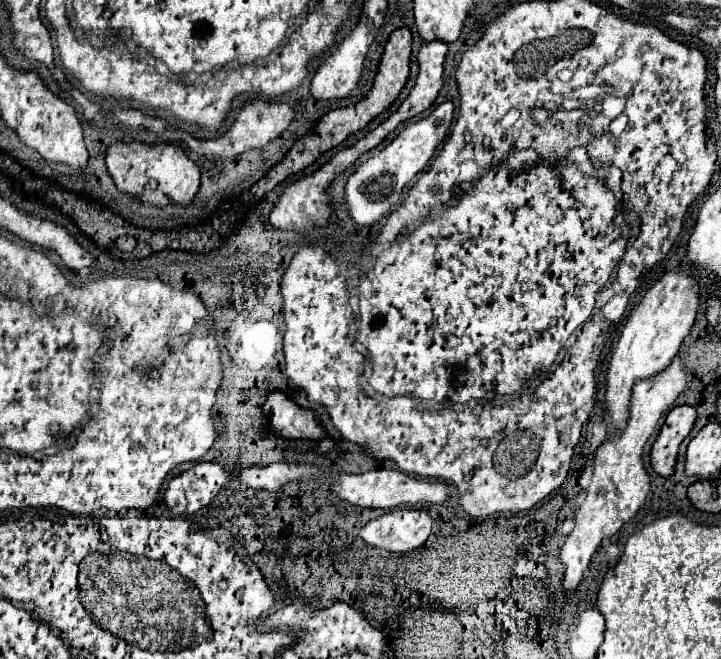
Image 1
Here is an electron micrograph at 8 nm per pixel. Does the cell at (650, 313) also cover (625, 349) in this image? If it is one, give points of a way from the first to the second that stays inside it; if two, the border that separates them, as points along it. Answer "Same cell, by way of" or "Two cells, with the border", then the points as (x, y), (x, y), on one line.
Same cell, by way of (629, 335)

